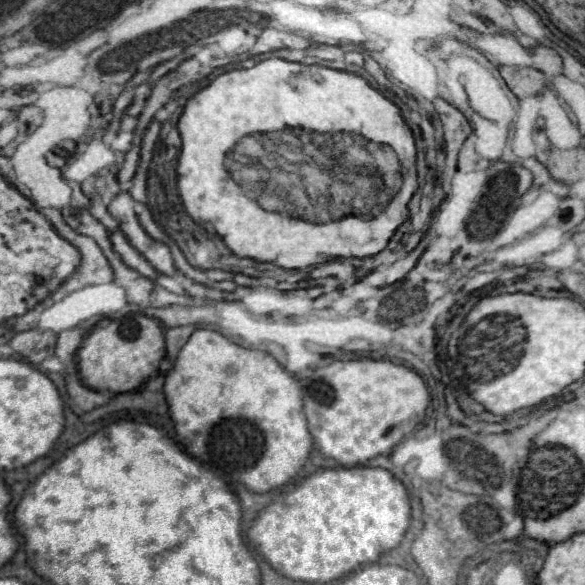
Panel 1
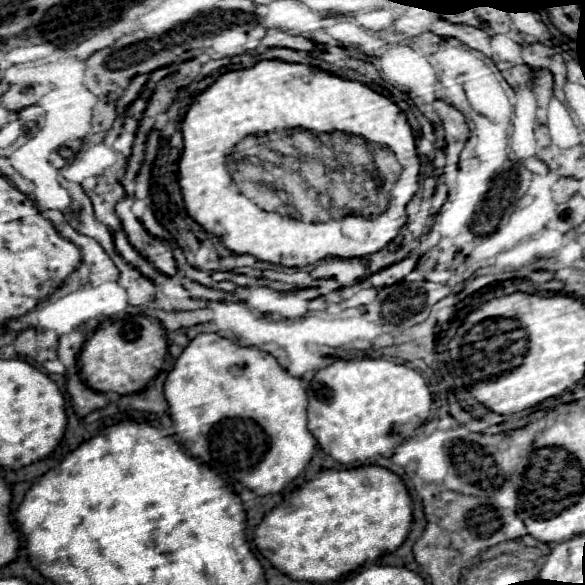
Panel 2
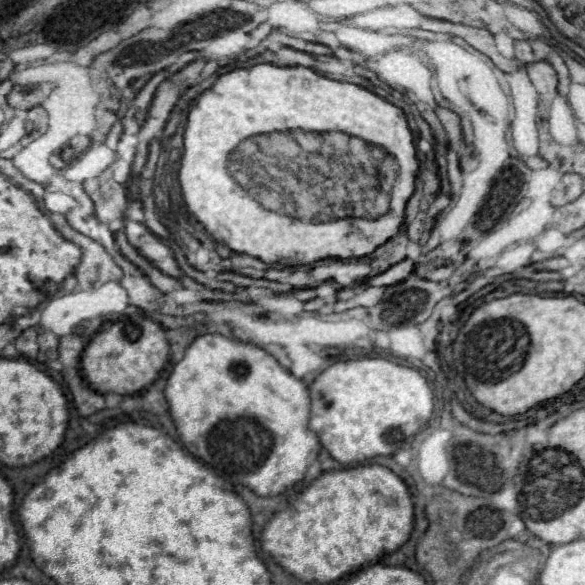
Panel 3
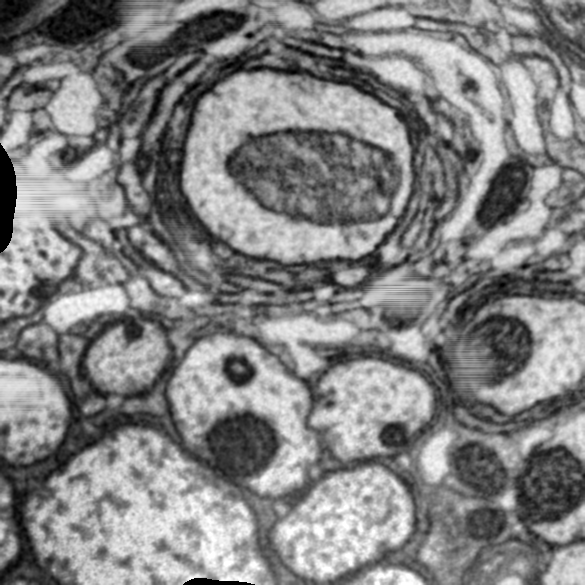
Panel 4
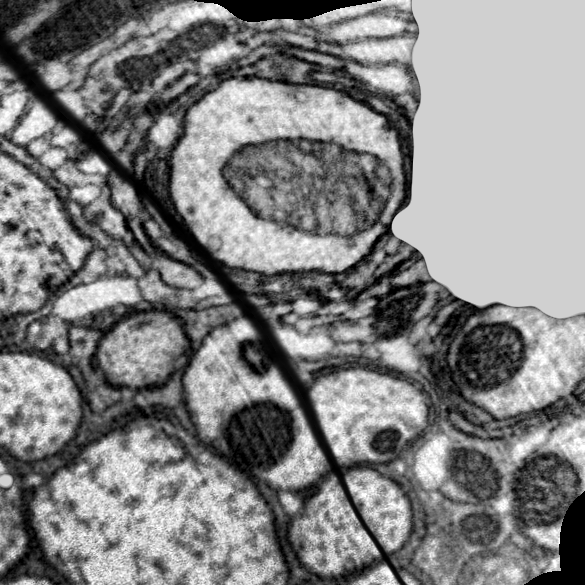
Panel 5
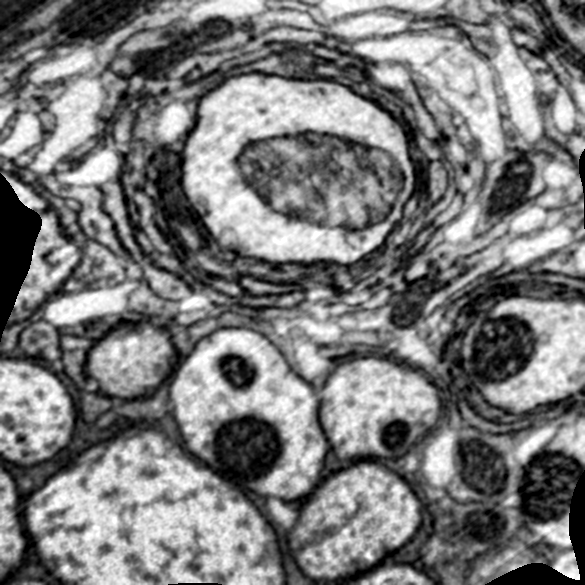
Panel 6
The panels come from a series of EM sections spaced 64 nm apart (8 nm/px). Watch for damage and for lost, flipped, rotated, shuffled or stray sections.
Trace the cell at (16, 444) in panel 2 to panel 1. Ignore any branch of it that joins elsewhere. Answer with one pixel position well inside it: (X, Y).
(11, 412)

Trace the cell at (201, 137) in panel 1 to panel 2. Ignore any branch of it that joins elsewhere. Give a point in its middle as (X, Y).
(275, 96)

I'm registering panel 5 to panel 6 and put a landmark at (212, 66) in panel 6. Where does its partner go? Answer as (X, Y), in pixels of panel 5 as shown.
(202, 74)

